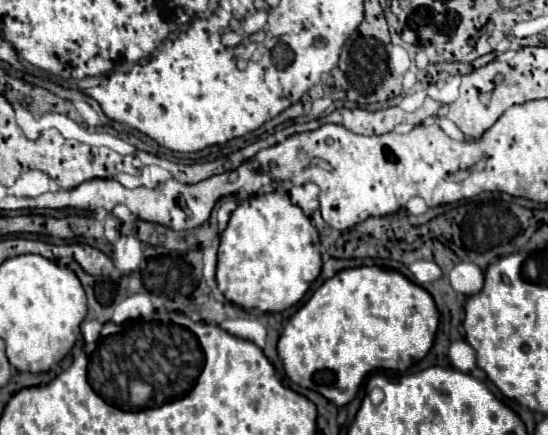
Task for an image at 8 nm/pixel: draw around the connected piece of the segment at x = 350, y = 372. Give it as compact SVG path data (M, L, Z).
M356 267L338 271L332 279L328 279L322 287L314 291L314 295L300 307L292 319L282 329L278 341L278 355L284 361L284 369L288 377L306 389L318 391L328 401L336 403L338 407L348 405L366 375L378 369L398 369L406 371L410 365L418 363L430 351L436 329L438 329L440 313L432 295L412 283L398 271L382 269L382 267Z

